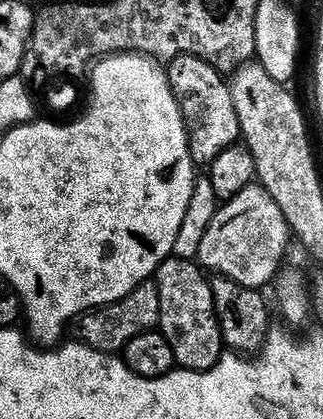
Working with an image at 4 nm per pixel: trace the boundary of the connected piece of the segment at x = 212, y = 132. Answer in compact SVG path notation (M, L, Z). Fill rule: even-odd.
M191 54L173 59L168 73L170 86L186 120L186 131L190 133L190 151L195 163L202 168L209 167L224 148L235 145L242 138L242 125L236 116L236 104L227 79L215 66Z

